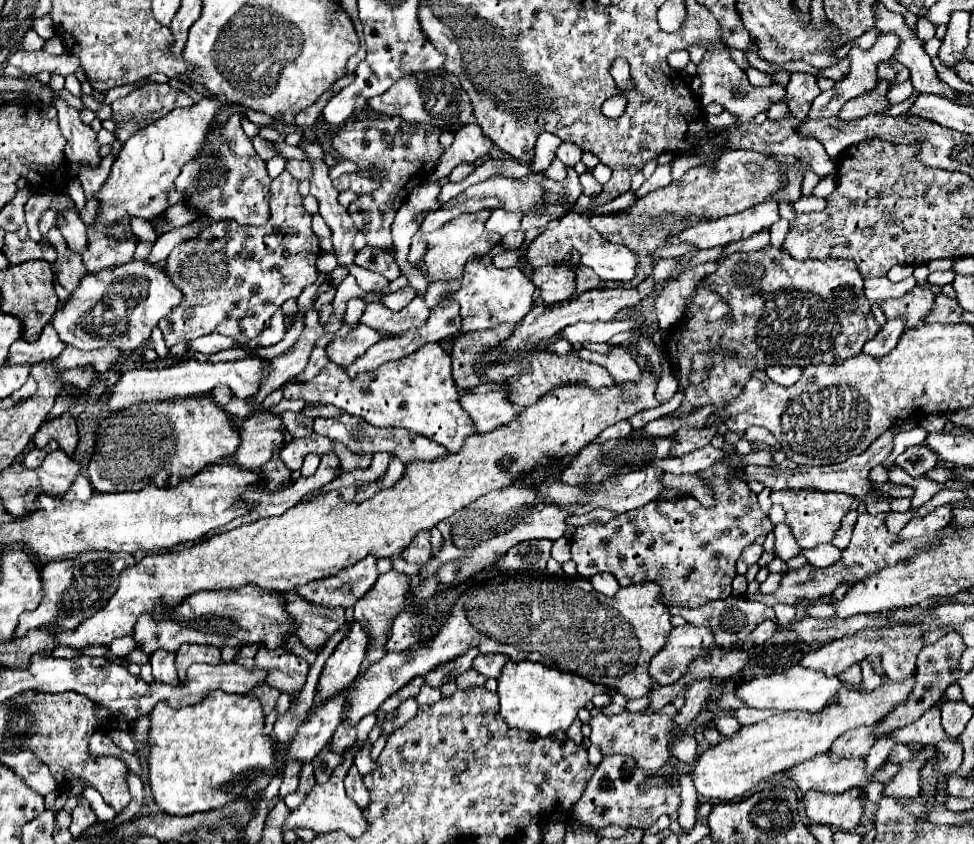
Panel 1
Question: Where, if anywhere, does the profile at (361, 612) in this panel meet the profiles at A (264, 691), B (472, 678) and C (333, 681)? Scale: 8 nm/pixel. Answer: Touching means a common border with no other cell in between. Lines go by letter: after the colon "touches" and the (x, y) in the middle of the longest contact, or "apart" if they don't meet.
A: apart
B: apart
C: touches (368, 633)

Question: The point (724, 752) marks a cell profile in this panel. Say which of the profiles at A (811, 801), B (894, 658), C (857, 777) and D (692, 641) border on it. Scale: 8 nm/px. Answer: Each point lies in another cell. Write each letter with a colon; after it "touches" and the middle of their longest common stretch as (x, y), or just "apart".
A: apart
B: touches (898, 680)
C: touches (806, 760)
D: apart

